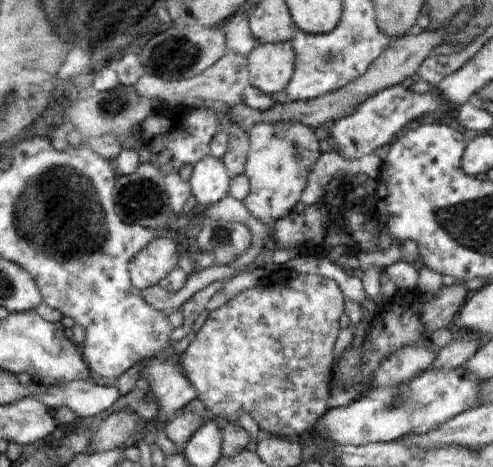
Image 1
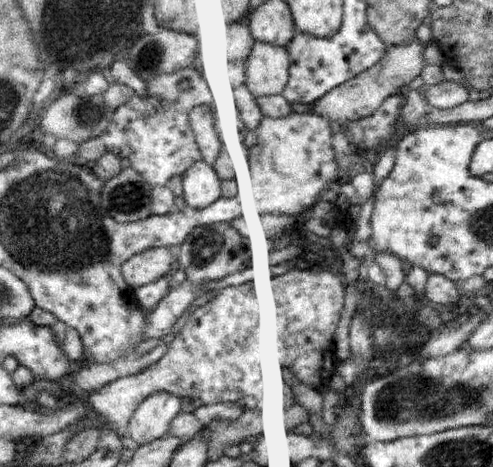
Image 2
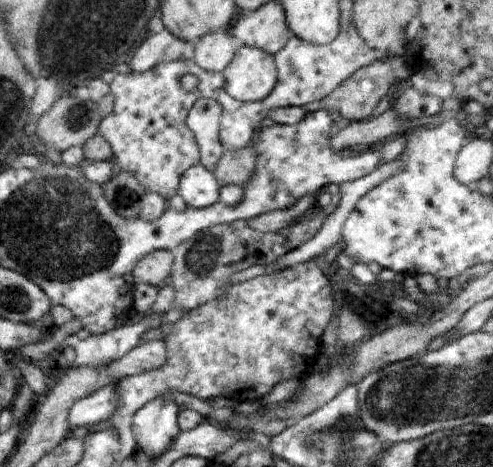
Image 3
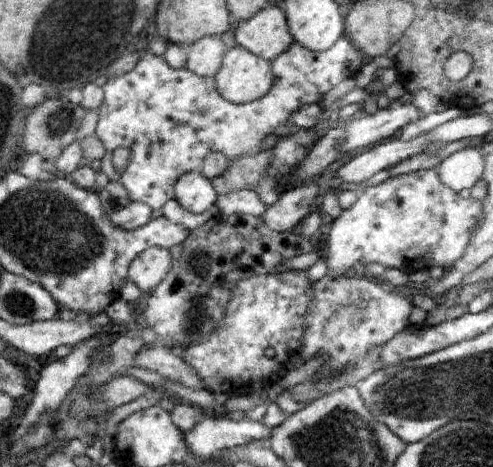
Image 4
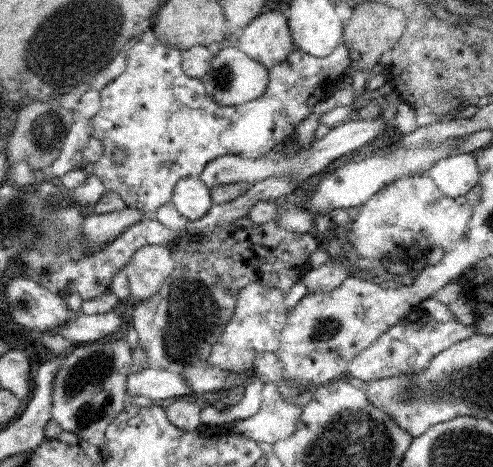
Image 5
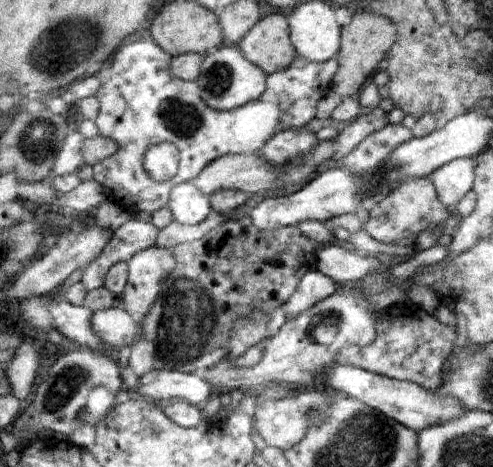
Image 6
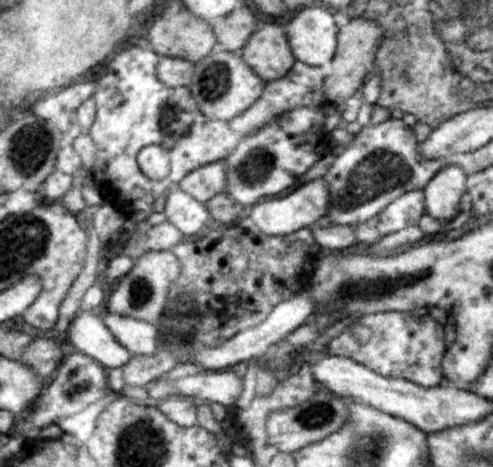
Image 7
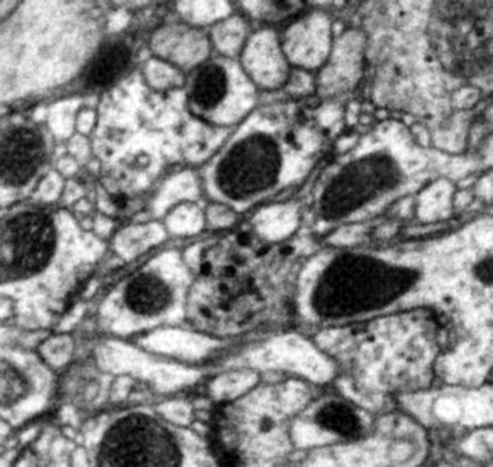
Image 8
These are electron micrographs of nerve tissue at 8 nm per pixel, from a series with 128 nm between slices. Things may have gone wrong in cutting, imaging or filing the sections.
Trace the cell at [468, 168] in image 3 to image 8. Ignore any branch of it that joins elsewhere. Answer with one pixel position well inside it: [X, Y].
[435, 204]

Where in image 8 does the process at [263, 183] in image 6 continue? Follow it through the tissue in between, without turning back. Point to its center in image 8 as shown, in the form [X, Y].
[183, 186]

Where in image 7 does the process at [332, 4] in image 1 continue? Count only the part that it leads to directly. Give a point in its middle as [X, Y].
[313, 36]

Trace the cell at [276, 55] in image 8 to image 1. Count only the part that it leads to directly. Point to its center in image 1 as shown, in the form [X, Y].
[271, 22]

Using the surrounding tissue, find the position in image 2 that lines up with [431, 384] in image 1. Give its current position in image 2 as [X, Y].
[437, 383]

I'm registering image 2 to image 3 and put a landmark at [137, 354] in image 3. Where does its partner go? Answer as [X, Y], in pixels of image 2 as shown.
[129, 355]

